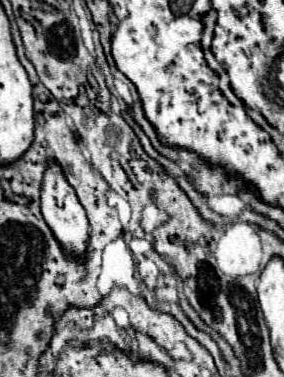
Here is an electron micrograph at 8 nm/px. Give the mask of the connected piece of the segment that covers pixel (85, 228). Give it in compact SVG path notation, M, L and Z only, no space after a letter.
M51 160L47 164L47 170L43 174L43 182L41 182L41 212L43 212L45 222L53 230L55 238L59 240L59 244L65 248L65 252L69 256L75 256L75 258L83 260L85 248L87 248L87 238L89 238L89 220L85 216L85 210L83 210L73 186L67 182L61 166L55 160Z

